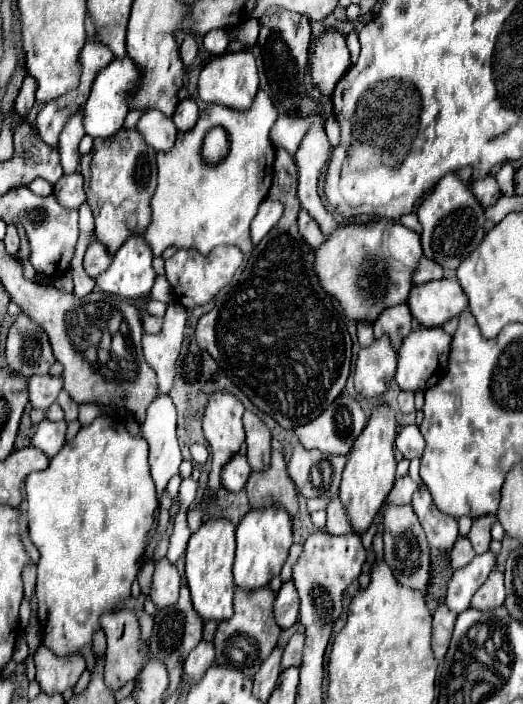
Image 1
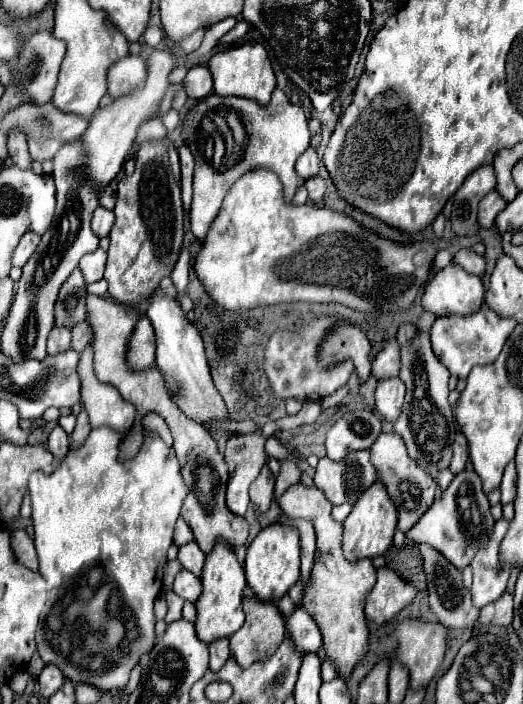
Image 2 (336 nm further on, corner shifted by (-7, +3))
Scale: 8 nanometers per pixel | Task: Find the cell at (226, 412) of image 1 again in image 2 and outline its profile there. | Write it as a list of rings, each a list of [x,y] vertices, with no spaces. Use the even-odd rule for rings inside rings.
[[[261,428],[247,434],[237,434],[237,440],[227,440],[227,508],[237,516],[245,516],[245,510],[249,506],[249,484],[257,478],[259,470],[265,464],[265,440],[267,438],[263,436]]]

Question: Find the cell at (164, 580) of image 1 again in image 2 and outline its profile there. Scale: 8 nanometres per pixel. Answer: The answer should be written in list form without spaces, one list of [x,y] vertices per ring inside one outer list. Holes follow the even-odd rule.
[[[181,570],[173,582],[173,592],[187,602],[197,602],[201,594],[201,580],[187,570]]]

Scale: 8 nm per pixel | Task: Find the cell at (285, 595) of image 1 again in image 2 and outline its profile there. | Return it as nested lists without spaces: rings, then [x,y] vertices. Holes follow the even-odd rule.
[[[297,606],[293,614],[285,620],[287,632],[293,640],[293,644],[299,648],[301,654],[305,652],[317,652],[321,646],[321,632],[315,624],[315,620],[309,616],[309,612],[303,606]]]

